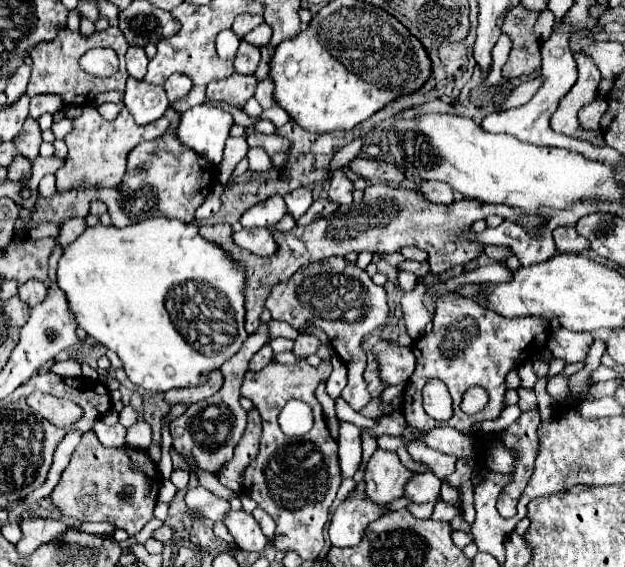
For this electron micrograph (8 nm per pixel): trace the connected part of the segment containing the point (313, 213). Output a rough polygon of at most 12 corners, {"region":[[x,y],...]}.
{"region":[[316,199],[298,219],[298,225],[310,225],[338,209],[330,199]]}

